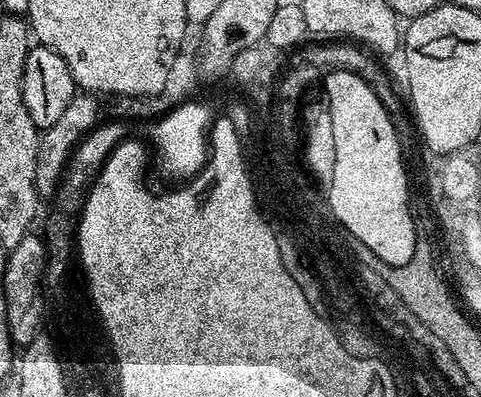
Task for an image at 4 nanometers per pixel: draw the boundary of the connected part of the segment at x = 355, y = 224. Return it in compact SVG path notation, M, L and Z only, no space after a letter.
M332 70L324 76L322 87L328 95L328 110L326 116L333 123L334 145L337 151L337 158L334 161L334 174L336 181L330 186L330 202L336 204L336 216L339 220L344 220L347 228L352 228L355 236L360 236L360 241L370 245L370 250L377 252L378 256L386 263L389 259L408 257L408 218L400 218L400 156L394 155L394 138L392 136L392 128L387 122L391 119L388 112L382 106L382 102L378 98L378 94L374 94L374 90L370 90L370 86L362 78L358 78L358 74L353 72L341 72Z

